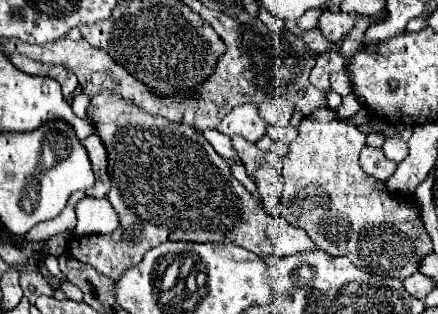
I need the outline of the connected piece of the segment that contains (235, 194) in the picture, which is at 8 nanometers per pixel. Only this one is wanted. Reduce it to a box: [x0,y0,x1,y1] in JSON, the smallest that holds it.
[67,92,315,278]

